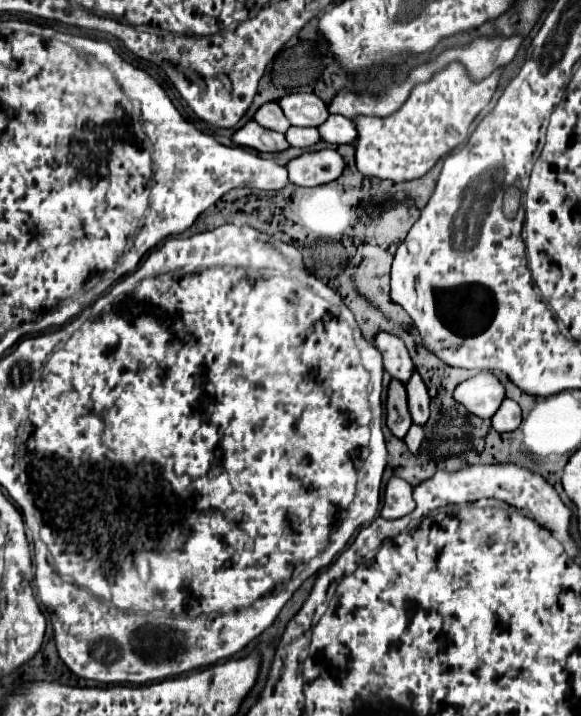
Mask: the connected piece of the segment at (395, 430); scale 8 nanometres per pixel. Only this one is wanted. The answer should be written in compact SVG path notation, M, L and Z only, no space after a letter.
M391 379L389 387L387 387L385 413L387 413L387 427L391 429L391 433L395 437L403 439L413 421L411 421L411 415L409 415L409 409L407 409L405 385L401 385L401 381Z

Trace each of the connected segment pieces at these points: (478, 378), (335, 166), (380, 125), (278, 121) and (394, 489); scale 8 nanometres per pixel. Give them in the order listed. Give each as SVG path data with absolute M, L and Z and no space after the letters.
M491 371L477 373L475 377L459 383L453 391L453 401L463 405L467 413L489 419L505 397L505 389Z
M335 149L305 151L285 165L289 181L301 187L315 187L335 181L343 173L343 167L345 161Z
M451 61L433 73L427 83L417 83L407 101L389 117L355 117L357 171L365 177L377 177L381 181L389 179L393 183L421 179L441 157L467 143L473 119L489 105L501 75L503 67L495 69L483 81L473 81L459 61Z
M275 101L263 103L263 105L257 109L257 113L255 113L253 119L255 119L261 127L269 127L269 129L273 129L273 131L285 133L285 131L289 129L289 121L287 121L287 117L283 117L281 107L279 107Z
M391 477L385 495L383 495L383 507L379 511L379 517L383 519L397 519L415 509L415 501L411 497L411 485L407 481L401 481L399 477Z

